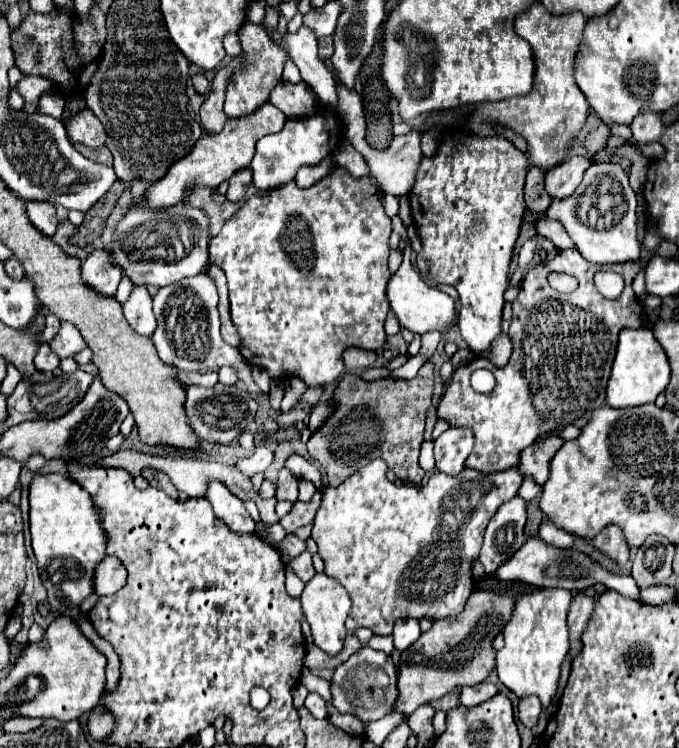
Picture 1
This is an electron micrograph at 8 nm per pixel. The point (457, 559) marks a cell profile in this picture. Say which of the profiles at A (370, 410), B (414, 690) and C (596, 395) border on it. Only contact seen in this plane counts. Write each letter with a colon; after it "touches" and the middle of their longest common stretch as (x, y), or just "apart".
A: touches (361, 469)
B: touches (455, 613)
C: touches (489, 472)

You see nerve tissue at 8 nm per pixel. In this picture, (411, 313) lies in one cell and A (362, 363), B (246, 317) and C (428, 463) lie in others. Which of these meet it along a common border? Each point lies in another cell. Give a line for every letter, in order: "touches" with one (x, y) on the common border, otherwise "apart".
A: apart
B: touches (386, 293)
C: apart

